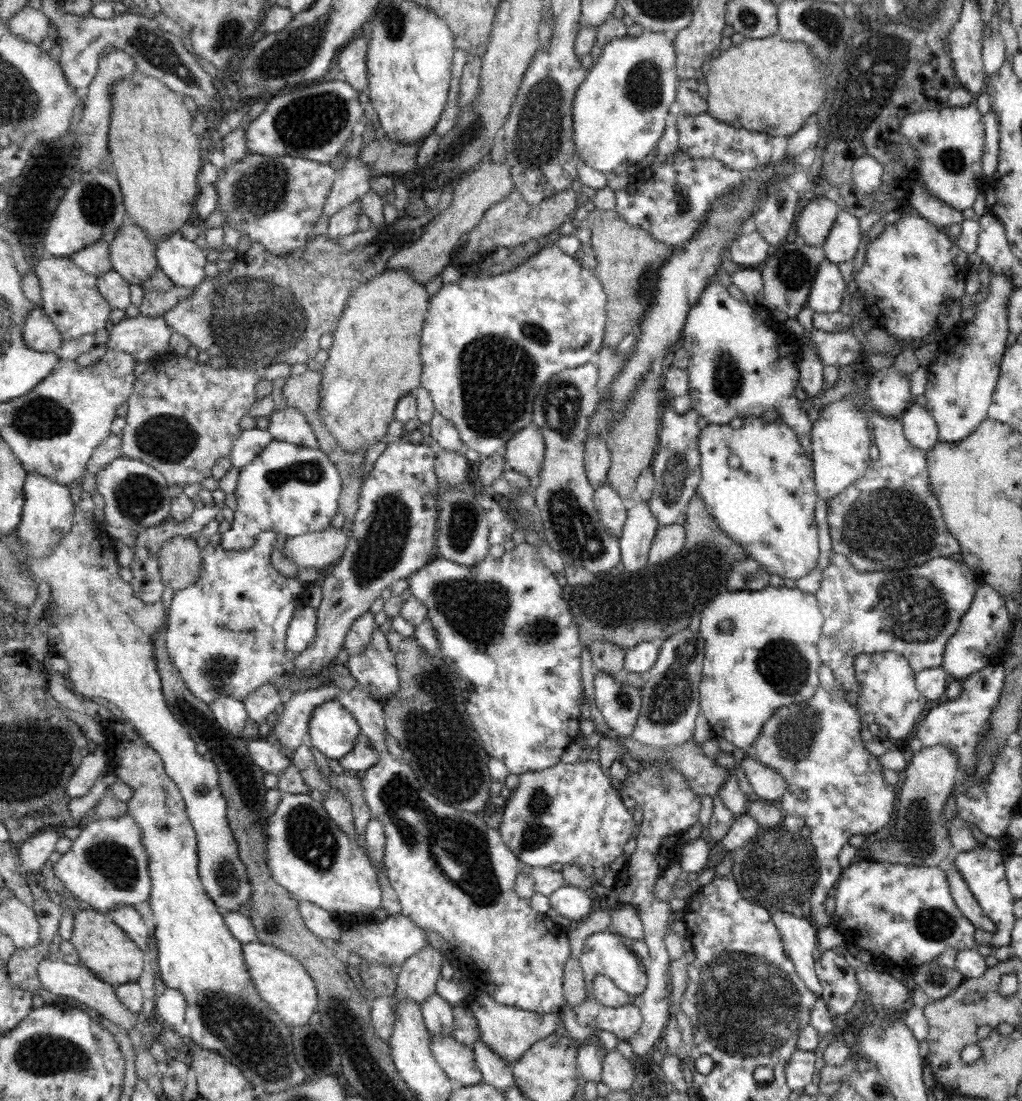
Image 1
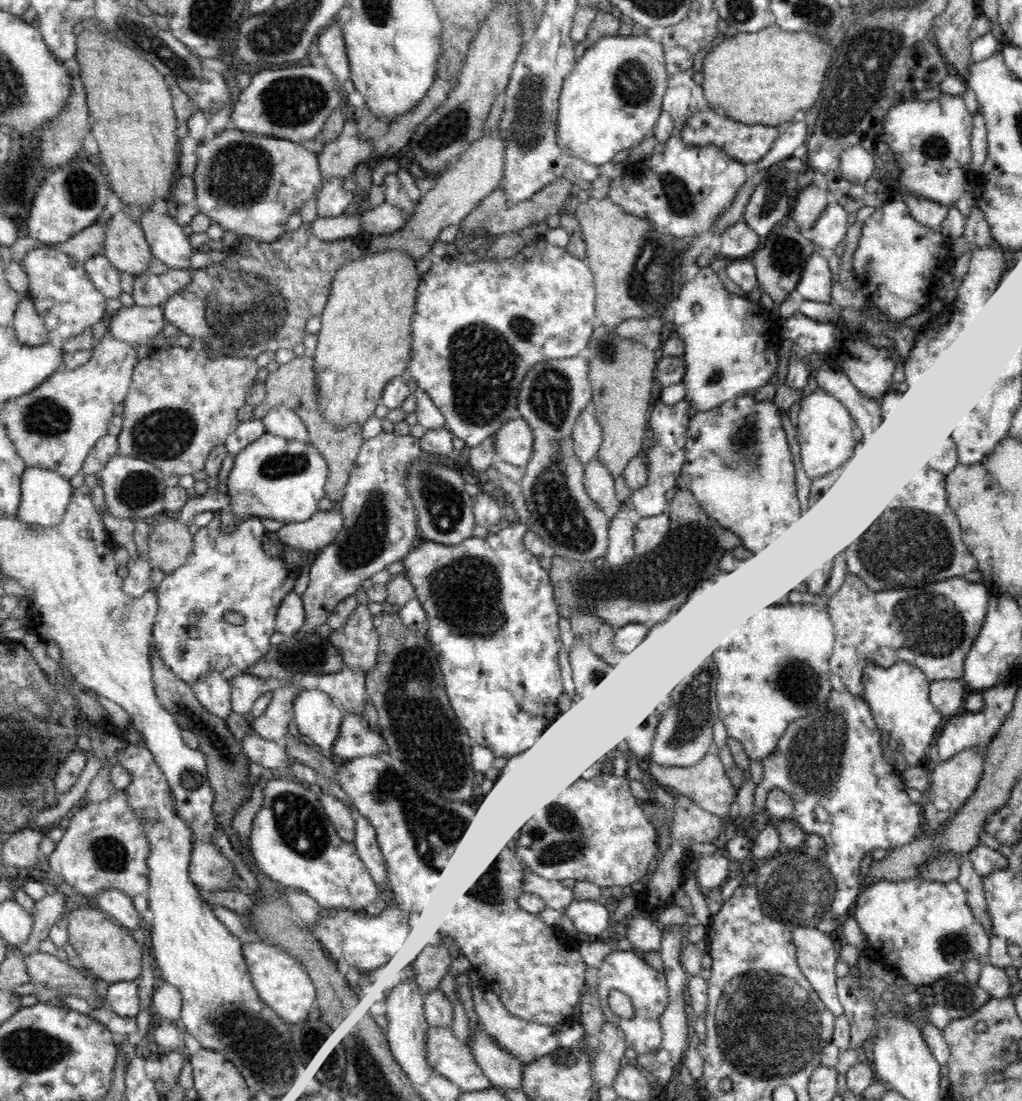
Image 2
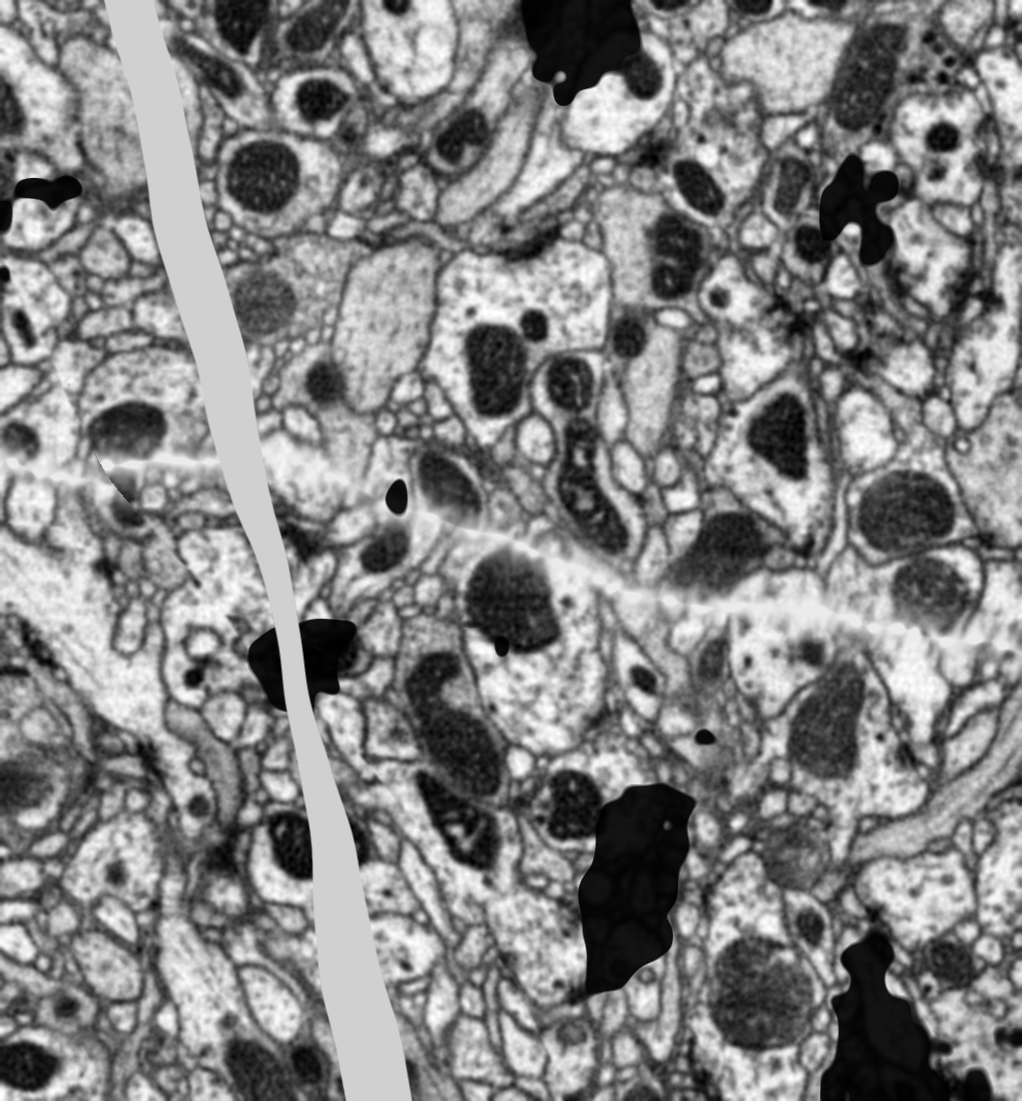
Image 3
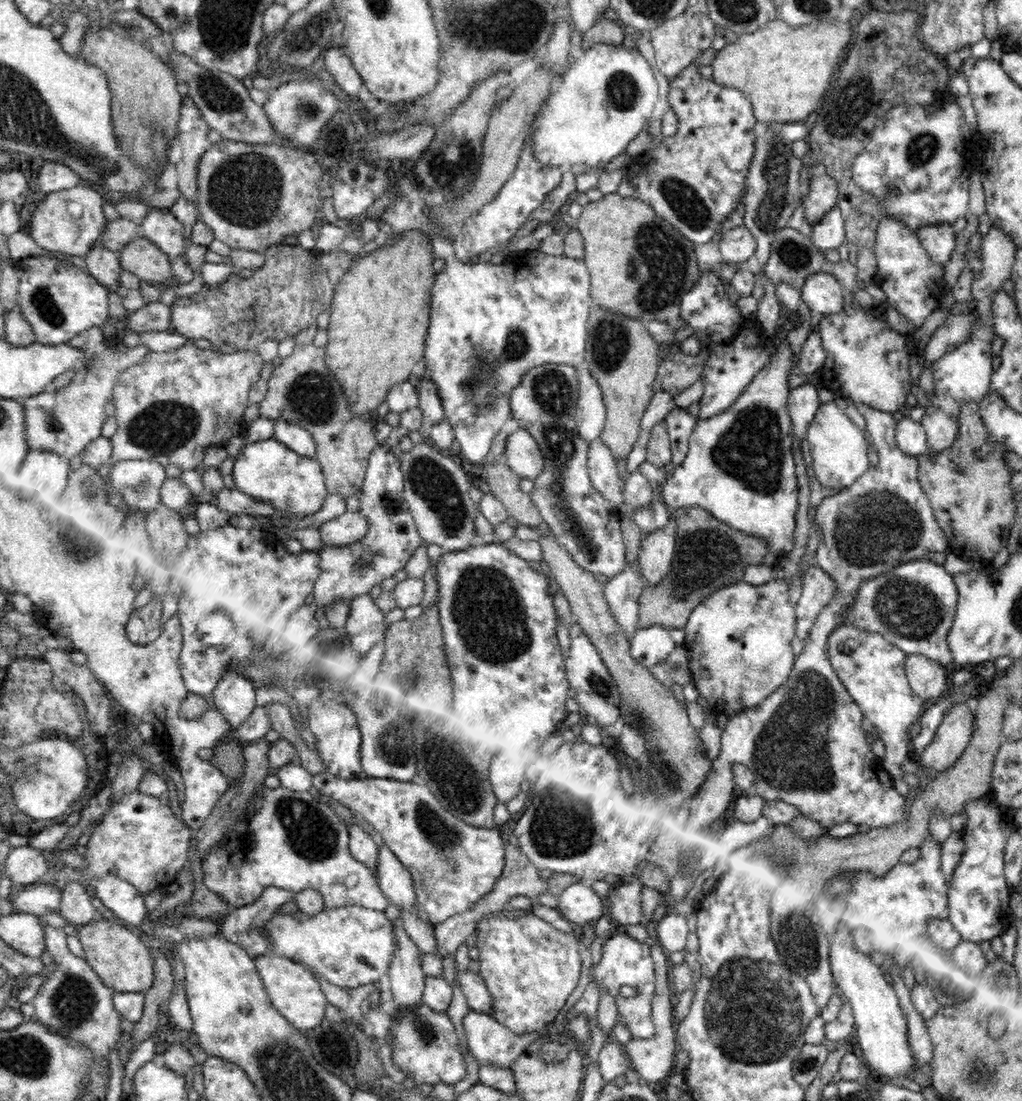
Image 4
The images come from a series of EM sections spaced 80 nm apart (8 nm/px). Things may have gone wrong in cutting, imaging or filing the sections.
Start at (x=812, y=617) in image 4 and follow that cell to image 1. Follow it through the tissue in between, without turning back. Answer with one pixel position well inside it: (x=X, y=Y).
(x=914, y=611)

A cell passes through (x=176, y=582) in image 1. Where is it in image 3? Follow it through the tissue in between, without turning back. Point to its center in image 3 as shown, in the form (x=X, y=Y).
(x=170, y=565)

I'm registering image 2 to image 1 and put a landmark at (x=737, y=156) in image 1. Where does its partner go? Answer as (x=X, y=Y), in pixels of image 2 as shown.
(x=730, y=149)

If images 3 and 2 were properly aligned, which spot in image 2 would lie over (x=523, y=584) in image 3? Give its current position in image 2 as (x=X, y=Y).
(x=486, y=582)

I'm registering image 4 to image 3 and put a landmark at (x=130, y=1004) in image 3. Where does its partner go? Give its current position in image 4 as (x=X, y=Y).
(x=139, y=993)

